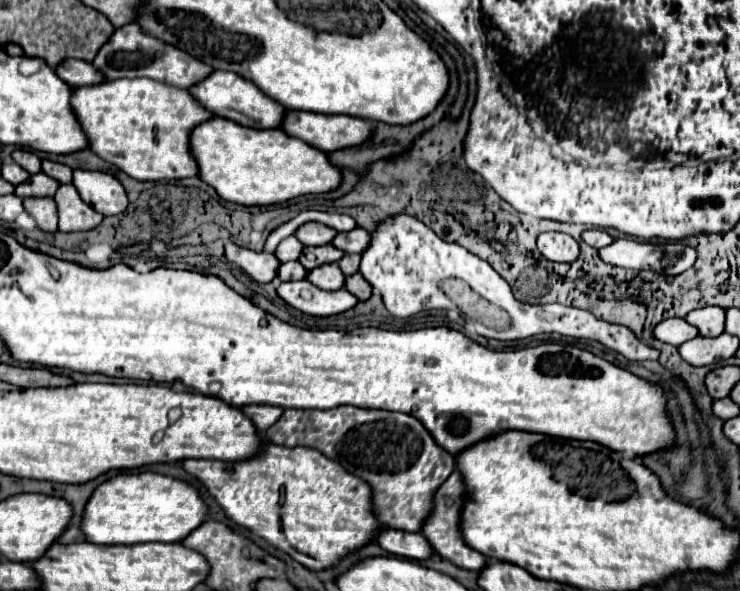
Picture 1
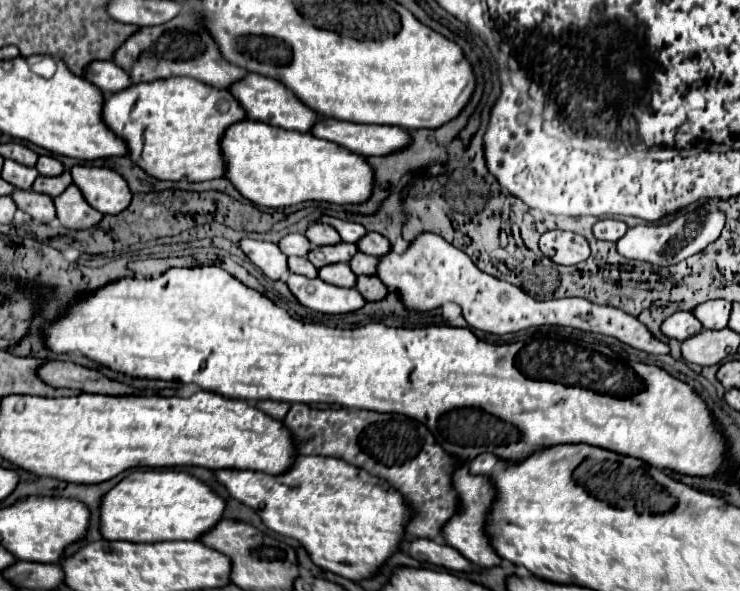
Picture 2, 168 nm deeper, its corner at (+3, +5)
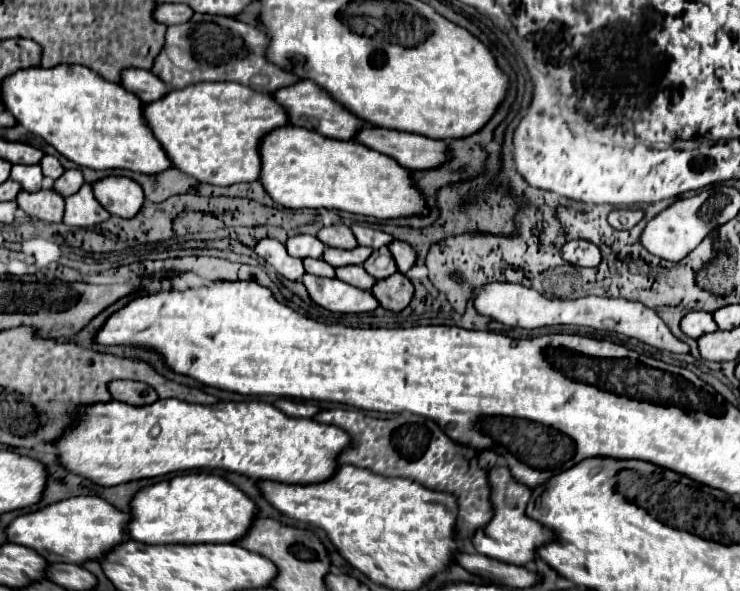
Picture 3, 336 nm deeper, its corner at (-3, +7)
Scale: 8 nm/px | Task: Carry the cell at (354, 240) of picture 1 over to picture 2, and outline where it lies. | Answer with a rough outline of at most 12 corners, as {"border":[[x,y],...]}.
{"border":[[368,232],[358,240],[360,252],[382,256],[390,242],[378,232]]}

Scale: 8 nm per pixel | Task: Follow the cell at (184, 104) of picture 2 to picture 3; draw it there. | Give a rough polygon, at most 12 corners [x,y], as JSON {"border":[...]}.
{"border":[[202,82],[146,104],[174,168],[232,186],[260,178],[286,126],[268,92]]}

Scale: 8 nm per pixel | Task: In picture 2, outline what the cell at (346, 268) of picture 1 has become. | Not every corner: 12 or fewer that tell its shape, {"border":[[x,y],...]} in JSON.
{"border":[[358,252],[350,260],[356,276],[376,272],[376,256]]}

